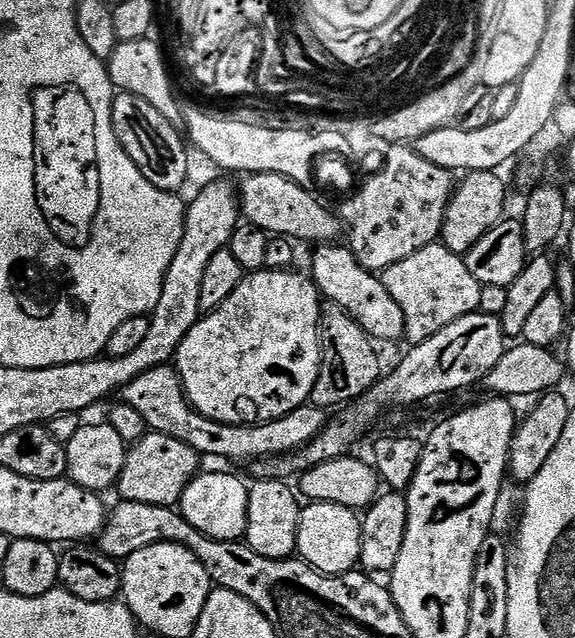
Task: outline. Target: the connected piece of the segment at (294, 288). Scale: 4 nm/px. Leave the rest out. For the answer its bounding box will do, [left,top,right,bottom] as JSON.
[174,267,322,425]

